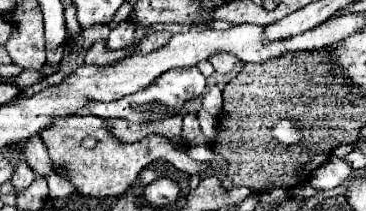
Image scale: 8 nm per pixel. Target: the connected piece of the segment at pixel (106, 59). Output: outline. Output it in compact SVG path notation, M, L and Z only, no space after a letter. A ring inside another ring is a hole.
M97 41L85 55L85 63L87 65L97 65L97 67L105 67L105 65L111 65L113 61L119 61L121 55L125 55L125 51L129 49L121 49L117 53L107 53L105 51L105 41Z

